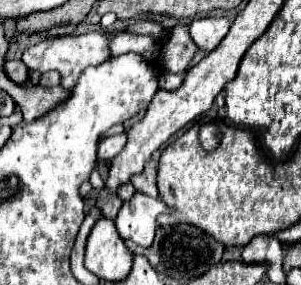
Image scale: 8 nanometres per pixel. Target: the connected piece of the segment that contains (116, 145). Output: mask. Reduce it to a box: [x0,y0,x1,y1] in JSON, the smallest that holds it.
[99,134,127,160]

